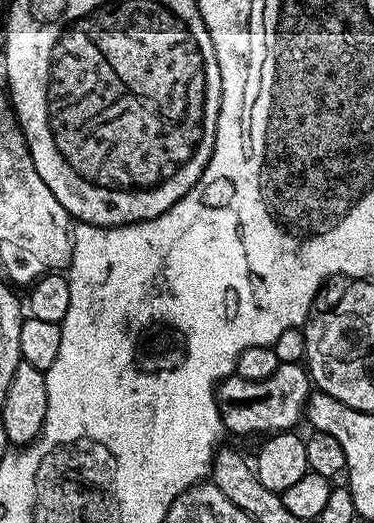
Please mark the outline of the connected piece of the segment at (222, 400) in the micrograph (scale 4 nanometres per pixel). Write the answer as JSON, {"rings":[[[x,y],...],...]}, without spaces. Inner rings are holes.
{"rings":[[[280,362],[277,372],[265,380],[249,380],[232,376],[219,383],[215,399],[219,405],[219,415],[223,429],[231,434],[263,434],[270,436],[291,432],[295,425],[305,418],[307,398],[313,393],[313,383],[306,365],[298,362]]]}

